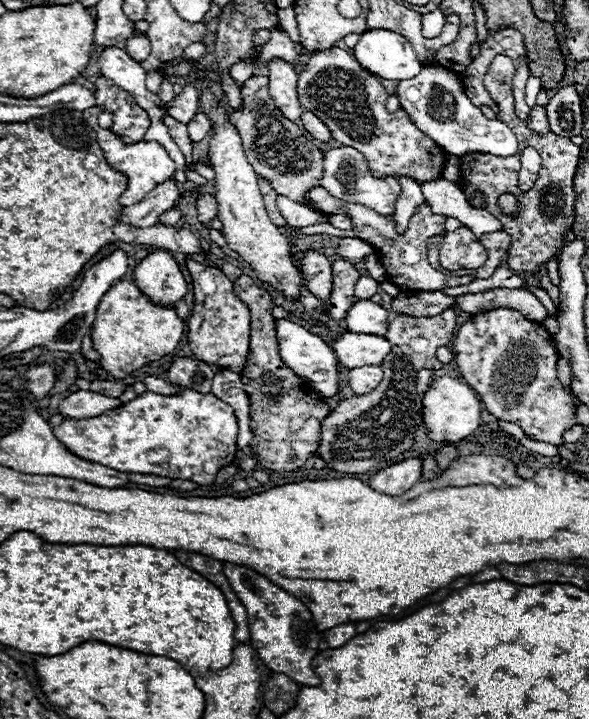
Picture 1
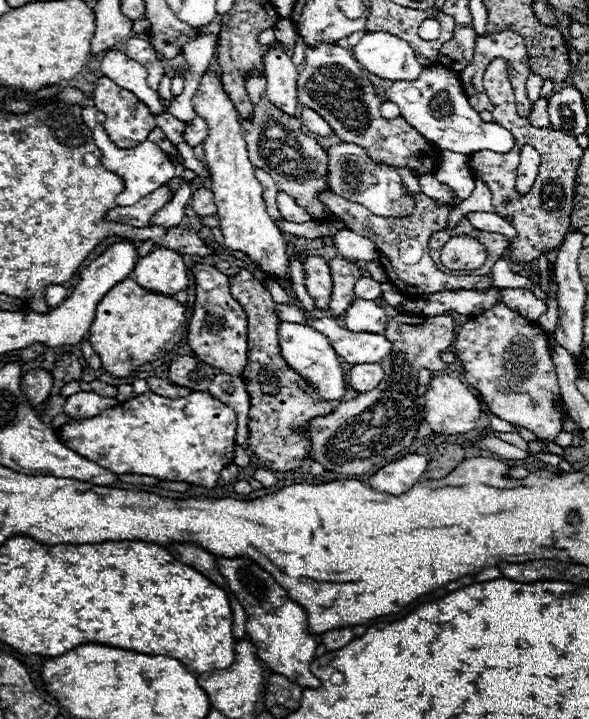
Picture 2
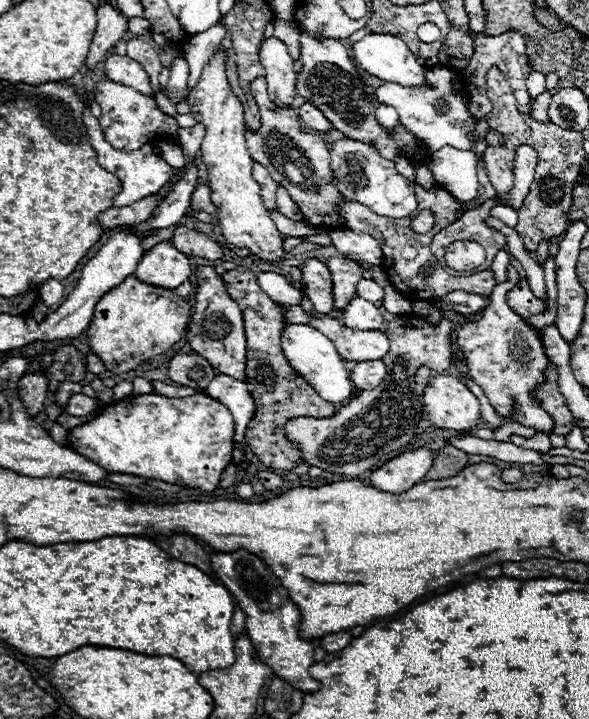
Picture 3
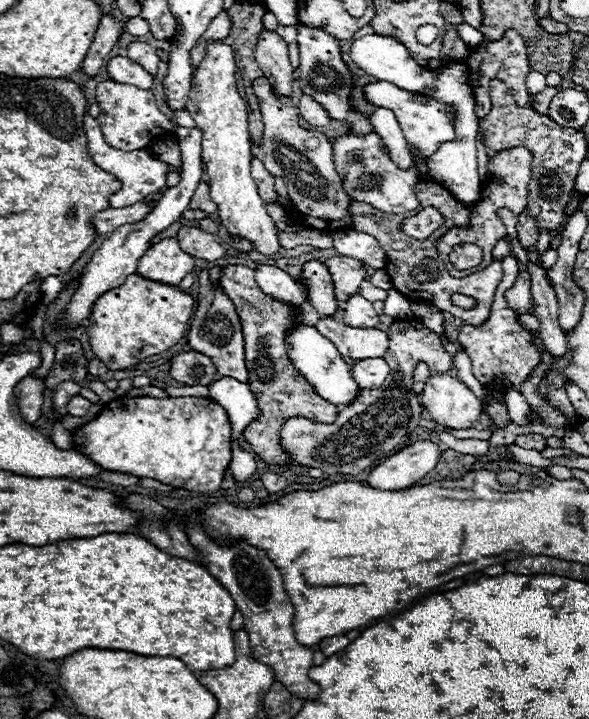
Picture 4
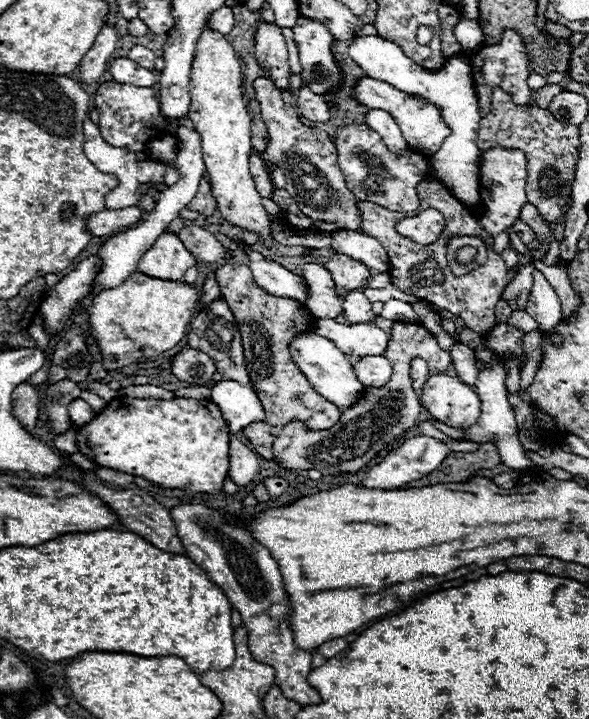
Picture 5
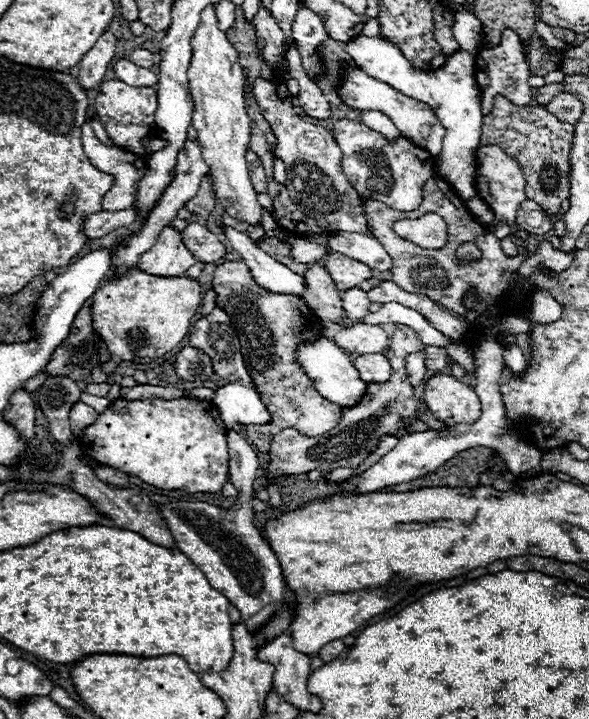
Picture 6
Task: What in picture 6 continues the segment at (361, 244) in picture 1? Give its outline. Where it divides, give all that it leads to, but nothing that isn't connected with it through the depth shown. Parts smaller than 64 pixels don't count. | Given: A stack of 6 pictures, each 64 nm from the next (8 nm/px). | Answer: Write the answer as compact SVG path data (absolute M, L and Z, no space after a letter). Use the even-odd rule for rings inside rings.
M334 232L330 236L328 248L332 252L340 252L344 256L350 256L374 270L386 272L392 268L392 258L382 248L382 244L370 236L370 234L358 234L358 232Z

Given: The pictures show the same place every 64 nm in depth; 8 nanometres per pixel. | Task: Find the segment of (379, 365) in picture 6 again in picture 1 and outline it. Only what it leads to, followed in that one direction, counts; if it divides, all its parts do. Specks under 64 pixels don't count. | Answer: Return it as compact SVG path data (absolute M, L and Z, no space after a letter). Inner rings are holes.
M362 366L358 370L350 370L350 388L356 396L374 390L382 382L380 366Z

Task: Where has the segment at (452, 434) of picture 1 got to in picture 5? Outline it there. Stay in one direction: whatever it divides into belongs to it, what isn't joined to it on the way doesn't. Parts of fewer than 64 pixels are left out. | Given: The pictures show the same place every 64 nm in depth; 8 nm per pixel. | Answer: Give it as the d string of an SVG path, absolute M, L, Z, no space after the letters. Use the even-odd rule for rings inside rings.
M430 376L422 388L420 402L434 420L454 428L468 428L480 418L478 394L456 376Z

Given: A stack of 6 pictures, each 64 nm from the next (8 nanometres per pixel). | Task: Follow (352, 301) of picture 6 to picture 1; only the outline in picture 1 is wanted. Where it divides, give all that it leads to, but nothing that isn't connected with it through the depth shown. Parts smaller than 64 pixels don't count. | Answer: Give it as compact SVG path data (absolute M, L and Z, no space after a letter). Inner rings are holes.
M358 300L346 316L346 326L350 332L384 336L388 330L388 312L370 300Z

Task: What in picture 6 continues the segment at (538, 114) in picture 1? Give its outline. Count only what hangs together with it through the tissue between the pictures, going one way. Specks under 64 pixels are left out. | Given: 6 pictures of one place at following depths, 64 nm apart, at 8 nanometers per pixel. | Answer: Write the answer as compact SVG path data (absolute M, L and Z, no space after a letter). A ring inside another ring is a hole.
M536 88L534 90L534 100L540 106L546 106L554 98L554 94L558 94L558 92L562 92L562 88Z

